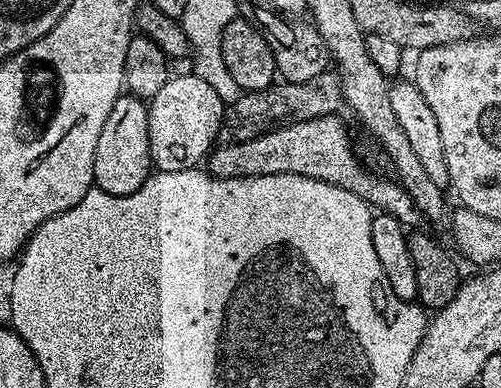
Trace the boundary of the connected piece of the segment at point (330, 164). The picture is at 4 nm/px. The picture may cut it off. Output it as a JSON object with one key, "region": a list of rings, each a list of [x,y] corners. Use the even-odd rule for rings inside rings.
{"region":[[[330,114],[320,118],[307,119],[304,122],[293,121],[278,125],[274,130],[265,131],[255,138],[243,141],[232,141],[230,144],[216,145],[205,162],[208,174],[215,178],[252,178],[253,176],[277,176],[278,174],[296,174],[313,180],[321,180],[333,184],[337,188],[345,188],[353,192],[362,202],[376,211],[393,216],[404,228],[415,228],[420,225],[421,215],[413,200],[403,191],[398,181],[387,178],[378,178],[370,174],[365,167],[359,166],[359,158],[351,147],[351,138],[347,135],[347,126],[342,122],[339,114]]]}

